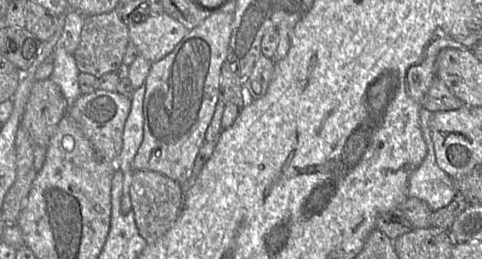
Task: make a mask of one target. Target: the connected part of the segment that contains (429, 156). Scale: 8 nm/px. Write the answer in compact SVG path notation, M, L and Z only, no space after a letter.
M420 110L420 126L427 153L422 163L411 173L407 197L415 197L427 203L432 211L447 206L457 193L456 181L442 171L435 159L434 146L429 129L432 113Z

